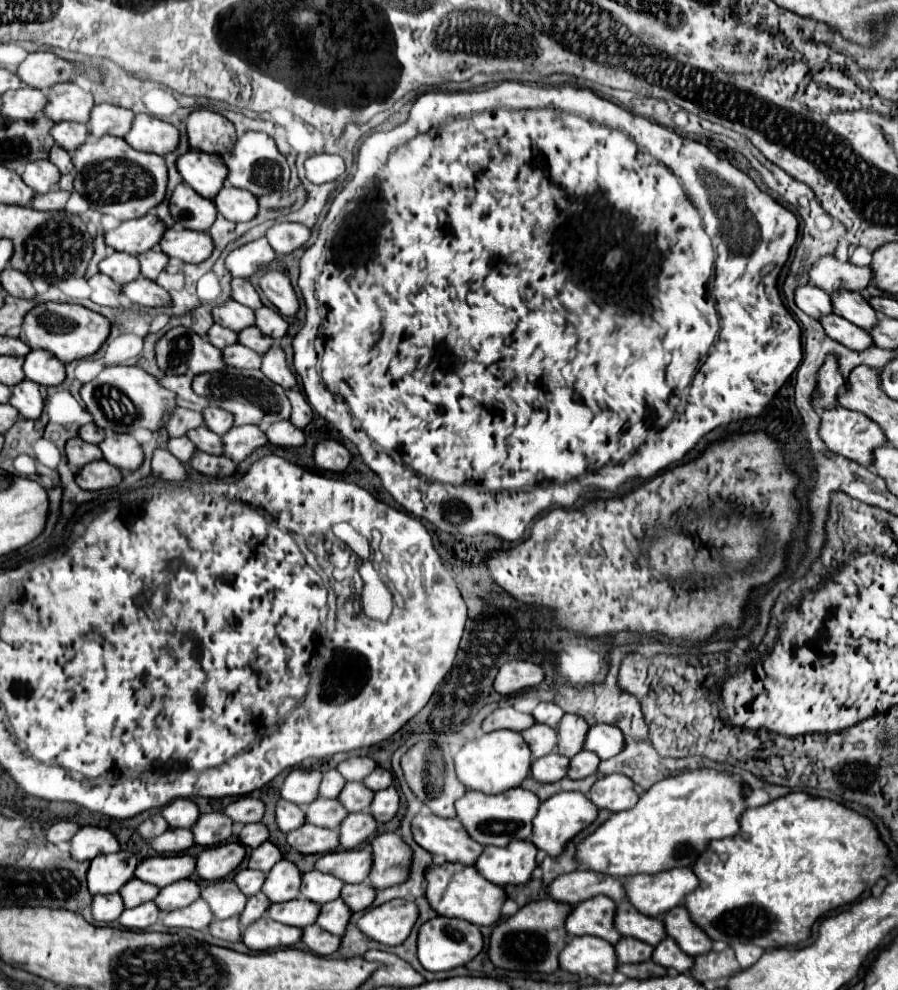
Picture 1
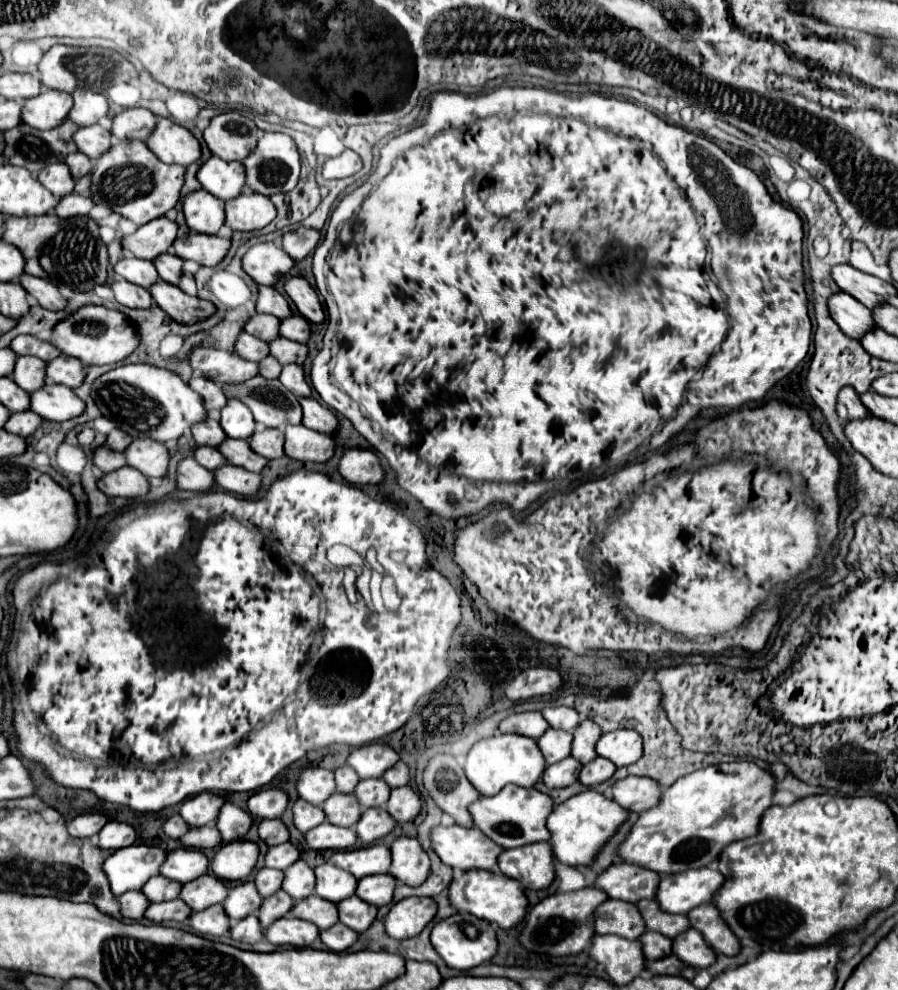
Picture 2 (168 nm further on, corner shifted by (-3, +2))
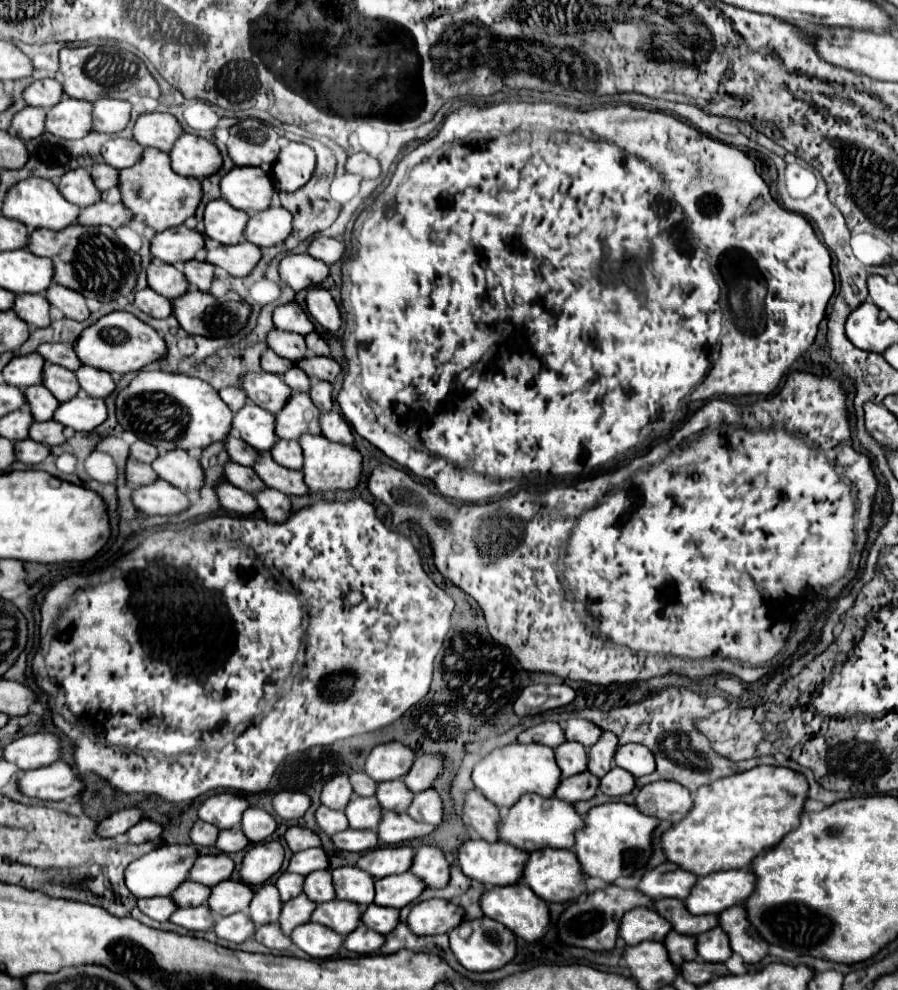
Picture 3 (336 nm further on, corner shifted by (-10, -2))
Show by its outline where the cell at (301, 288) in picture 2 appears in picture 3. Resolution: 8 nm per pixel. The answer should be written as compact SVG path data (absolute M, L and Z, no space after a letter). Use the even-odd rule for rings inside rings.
M315 286L315 288L309 290L309 294L307 294L307 310L309 310L311 318L315 322L319 322L329 332L337 332L341 328L341 324L343 324L339 306L335 304L333 296L321 286Z

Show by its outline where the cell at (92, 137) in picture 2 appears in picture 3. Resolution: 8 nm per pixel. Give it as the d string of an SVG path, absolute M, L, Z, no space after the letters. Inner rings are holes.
M115 138L115 140L109 140L101 152L107 164L111 164L117 170L123 170L139 162L139 156L143 154L143 146L137 144L135 140Z

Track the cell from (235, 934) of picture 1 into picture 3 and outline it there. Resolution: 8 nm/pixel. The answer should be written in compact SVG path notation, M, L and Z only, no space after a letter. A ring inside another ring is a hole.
M265 924L265 926L257 928L255 940L261 942L261 944L265 944L271 950L287 950L293 944L291 938L281 932L279 924Z

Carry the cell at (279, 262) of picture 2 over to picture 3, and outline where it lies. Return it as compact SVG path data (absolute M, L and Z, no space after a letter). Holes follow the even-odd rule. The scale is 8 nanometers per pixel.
M289 254L281 260L281 278L295 292L323 284L331 276L331 268L309 254Z

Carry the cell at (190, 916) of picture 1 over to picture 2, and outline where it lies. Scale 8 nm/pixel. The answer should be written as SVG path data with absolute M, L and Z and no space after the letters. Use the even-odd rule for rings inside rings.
M214 904L206 910L200 910L200 912L192 912L188 916L188 926L198 932L198 934L212 934L212 936L222 936L222 934L228 934L228 928L230 928L230 920L228 916L224 914L224 908L222 904Z

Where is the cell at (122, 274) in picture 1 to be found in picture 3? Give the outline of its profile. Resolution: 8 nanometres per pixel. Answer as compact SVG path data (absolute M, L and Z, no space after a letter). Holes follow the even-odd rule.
M155 260L155 264L147 266L147 282L155 292L159 292L161 296L167 296L171 300L175 296L181 296L189 288L183 272L179 272L179 268L165 264L161 260Z

